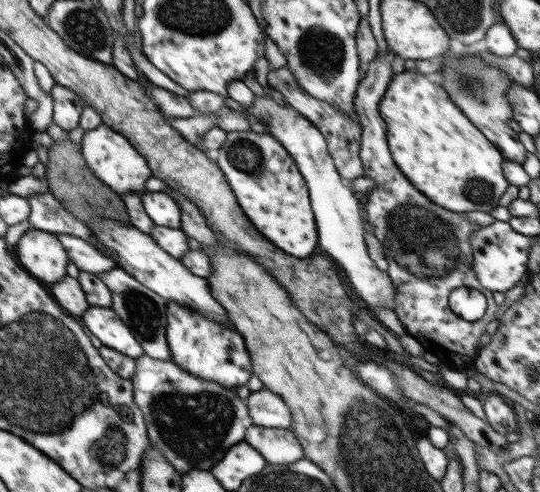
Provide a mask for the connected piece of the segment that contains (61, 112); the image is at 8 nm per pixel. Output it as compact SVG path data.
M56 84L50 94L53 100L53 122L65 131L79 127L81 114L86 107L85 101L60 84Z

